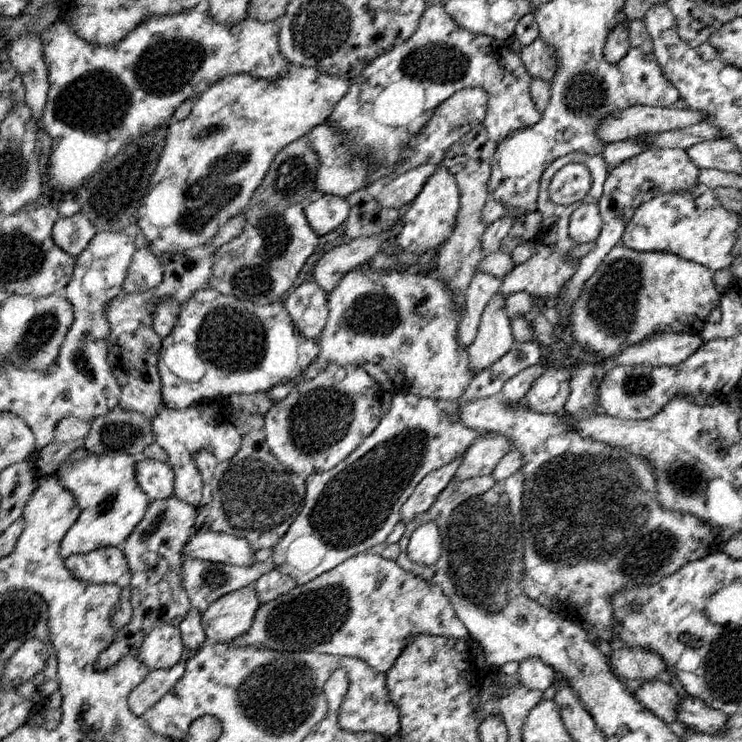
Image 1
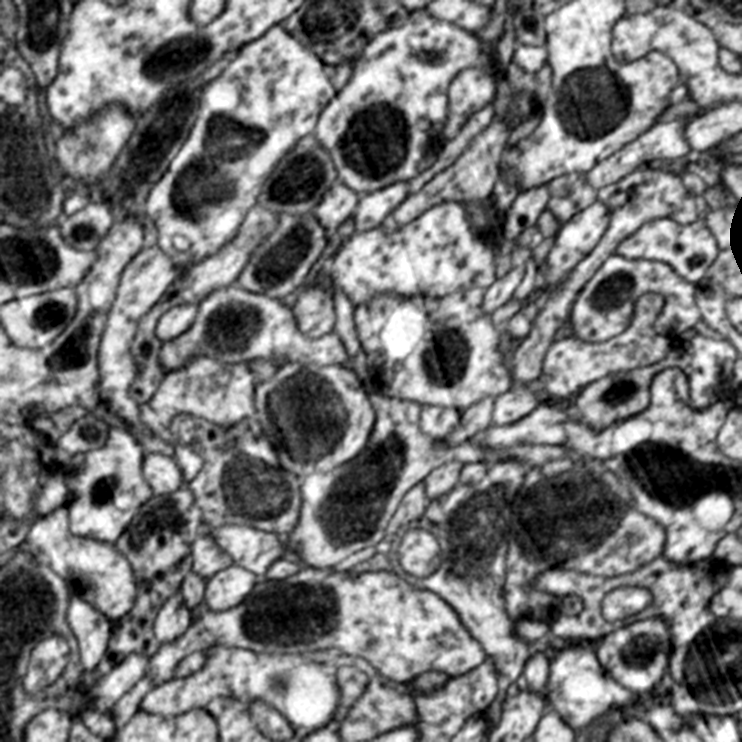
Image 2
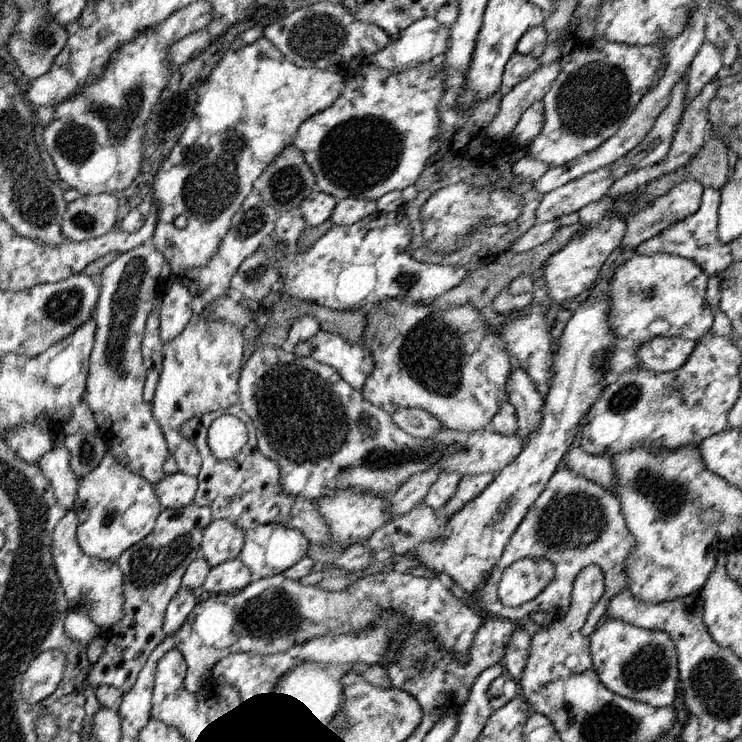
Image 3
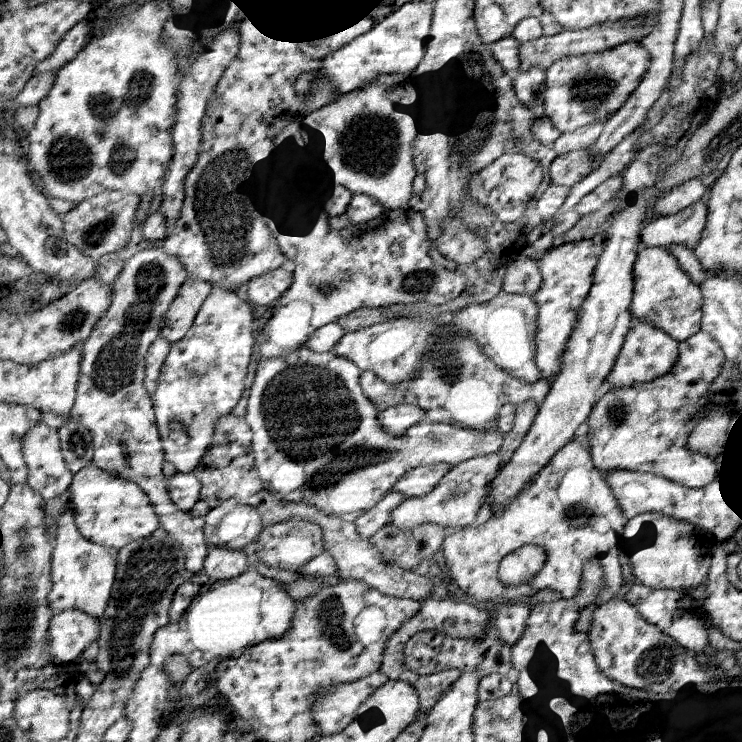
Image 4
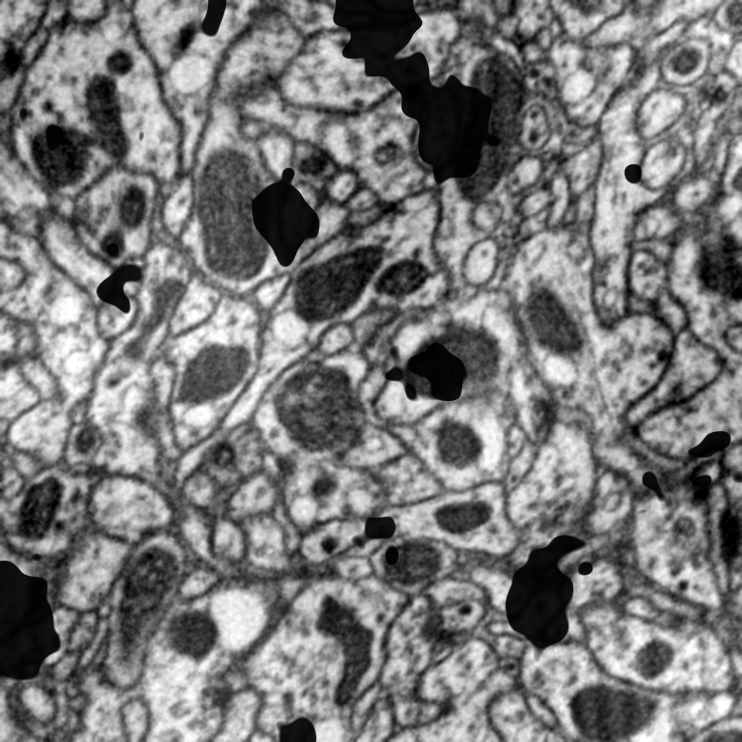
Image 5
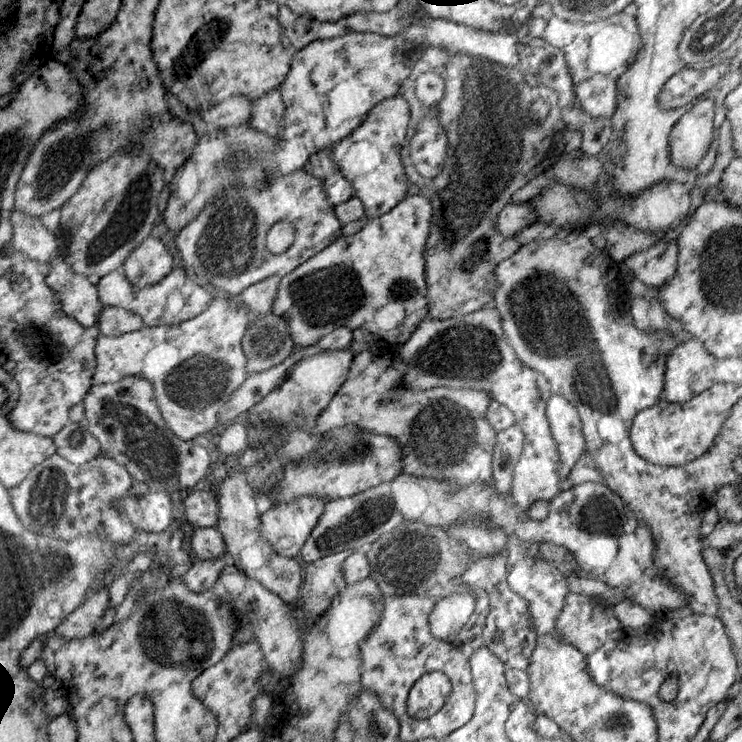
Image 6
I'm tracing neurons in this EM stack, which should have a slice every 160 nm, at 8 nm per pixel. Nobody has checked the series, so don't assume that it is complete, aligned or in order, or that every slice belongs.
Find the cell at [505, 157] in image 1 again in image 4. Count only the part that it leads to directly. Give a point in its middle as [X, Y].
[582, 91]

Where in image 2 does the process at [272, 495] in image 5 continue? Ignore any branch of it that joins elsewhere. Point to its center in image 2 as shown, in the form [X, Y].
[208, 559]

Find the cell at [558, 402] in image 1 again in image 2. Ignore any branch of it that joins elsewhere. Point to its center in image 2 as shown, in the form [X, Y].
[515, 405]

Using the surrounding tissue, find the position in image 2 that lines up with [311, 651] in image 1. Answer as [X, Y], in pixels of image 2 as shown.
[315, 648]

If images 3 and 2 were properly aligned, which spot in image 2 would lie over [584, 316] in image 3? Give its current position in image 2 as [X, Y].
[575, 314]

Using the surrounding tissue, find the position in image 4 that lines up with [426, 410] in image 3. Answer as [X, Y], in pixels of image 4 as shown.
[440, 399]

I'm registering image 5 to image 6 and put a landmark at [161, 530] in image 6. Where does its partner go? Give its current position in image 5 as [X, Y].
[166, 525]

